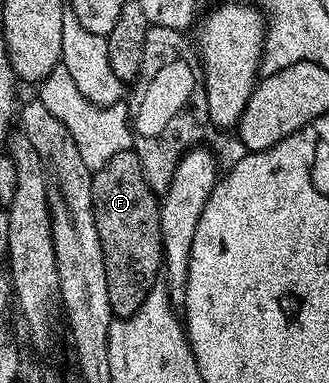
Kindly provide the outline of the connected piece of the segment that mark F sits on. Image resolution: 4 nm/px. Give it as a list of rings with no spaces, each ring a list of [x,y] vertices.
[[[133,150],[108,158],[108,162],[104,162],[104,166],[100,166],[93,173],[90,185],[96,218],[96,234],[100,234],[100,246],[104,250],[104,274],[108,282],[110,310],[118,318],[131,316],[136,314],[136,310],[140,310],[140,306],[144,306],[144,298],[148,298],[148,294],[159,283],[160,273],[164,268],[160,200],[148,186],[140,158]]]

